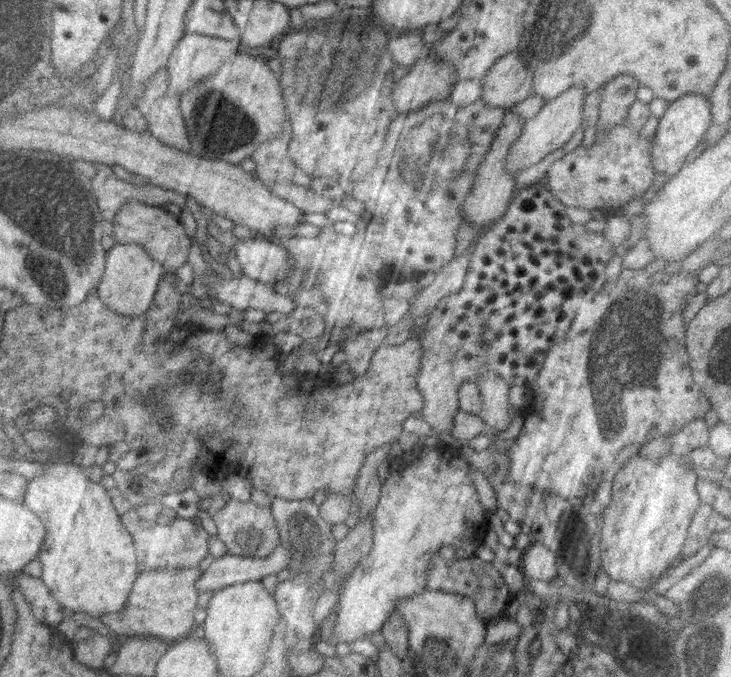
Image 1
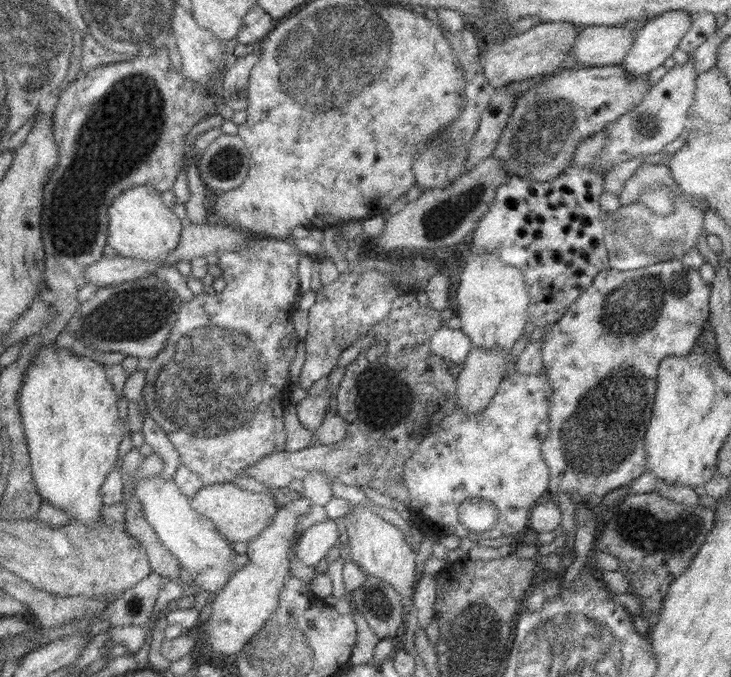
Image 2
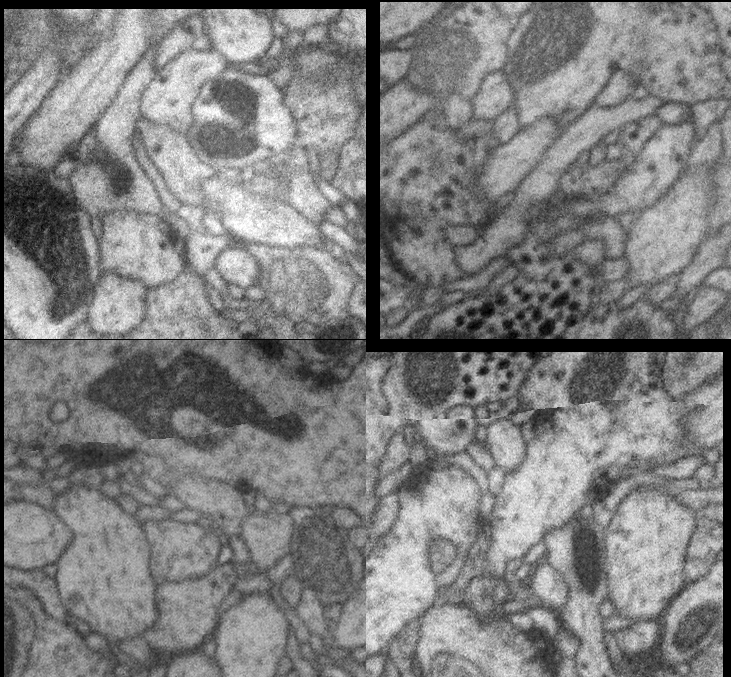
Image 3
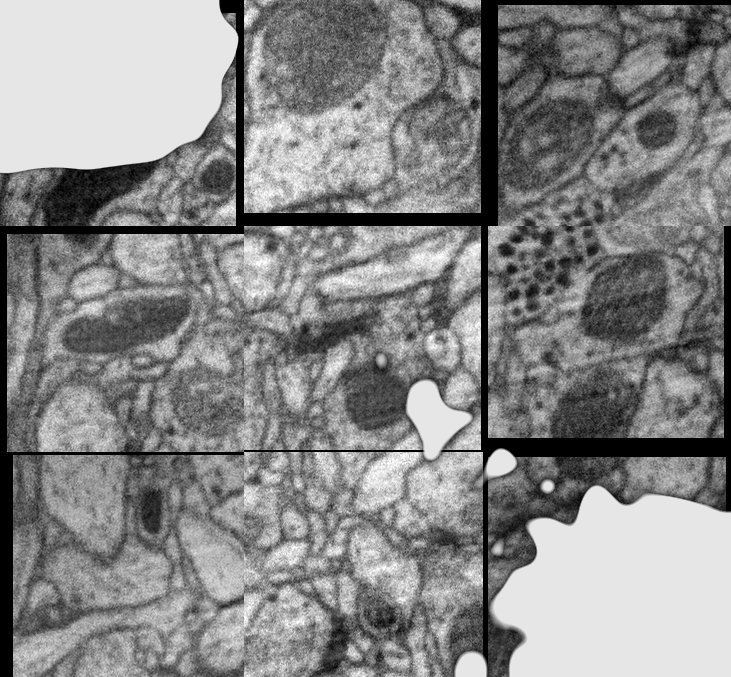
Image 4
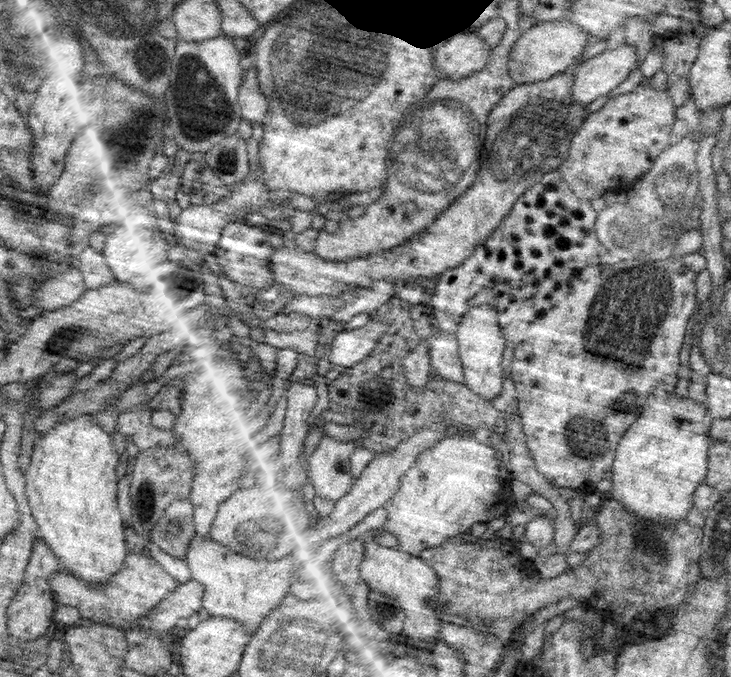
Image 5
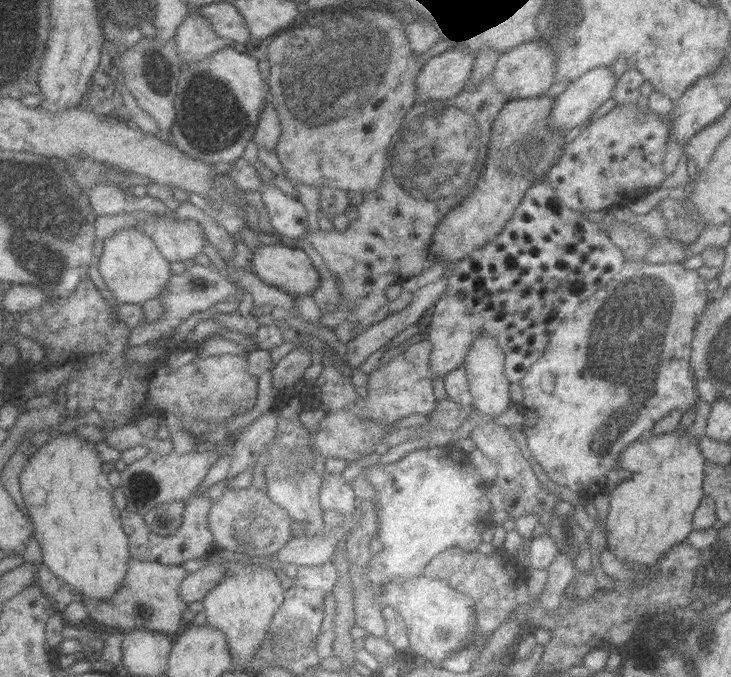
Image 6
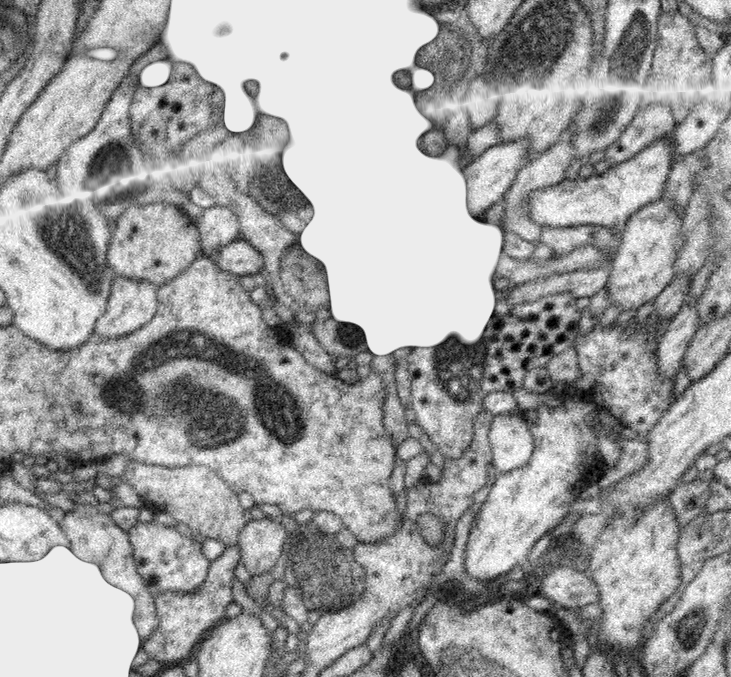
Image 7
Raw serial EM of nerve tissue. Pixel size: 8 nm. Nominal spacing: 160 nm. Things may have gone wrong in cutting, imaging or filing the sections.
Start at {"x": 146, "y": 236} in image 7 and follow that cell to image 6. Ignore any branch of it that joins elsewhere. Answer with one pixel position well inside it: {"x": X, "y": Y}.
{"x": 177, "y": 241}

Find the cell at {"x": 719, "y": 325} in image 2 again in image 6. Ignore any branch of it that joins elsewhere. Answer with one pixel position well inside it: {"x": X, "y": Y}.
{"x": 724, "y": 419}

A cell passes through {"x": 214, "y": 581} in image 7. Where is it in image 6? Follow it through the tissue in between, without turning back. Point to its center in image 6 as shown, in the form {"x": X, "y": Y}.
{"x": 148, "y": 599}

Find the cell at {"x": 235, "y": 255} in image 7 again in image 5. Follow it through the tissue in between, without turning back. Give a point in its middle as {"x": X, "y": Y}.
{"x": 528, "y": 132}

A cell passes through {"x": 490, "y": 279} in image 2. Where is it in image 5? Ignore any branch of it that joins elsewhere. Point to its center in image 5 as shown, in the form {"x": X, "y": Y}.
{"x": 480, "y": 338}

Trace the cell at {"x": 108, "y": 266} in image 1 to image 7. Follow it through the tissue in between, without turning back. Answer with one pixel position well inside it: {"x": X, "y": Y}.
{"x": 132, "y": 304}

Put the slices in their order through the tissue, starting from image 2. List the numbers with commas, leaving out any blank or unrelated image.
2, 4, 5, 6, 1, 3, 7

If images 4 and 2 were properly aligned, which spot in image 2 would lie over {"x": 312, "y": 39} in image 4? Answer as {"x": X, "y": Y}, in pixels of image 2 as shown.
{"x": 319, "y": 52}

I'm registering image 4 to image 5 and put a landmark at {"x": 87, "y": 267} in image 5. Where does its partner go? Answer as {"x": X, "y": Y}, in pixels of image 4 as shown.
{"x": 89, "y": 268}

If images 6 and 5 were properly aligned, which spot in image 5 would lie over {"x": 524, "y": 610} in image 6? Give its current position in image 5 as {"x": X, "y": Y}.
{"x": 520, "y": 603}

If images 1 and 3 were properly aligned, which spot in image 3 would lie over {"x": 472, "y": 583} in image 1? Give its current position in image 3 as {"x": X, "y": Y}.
{"x": 477, "y": 595}

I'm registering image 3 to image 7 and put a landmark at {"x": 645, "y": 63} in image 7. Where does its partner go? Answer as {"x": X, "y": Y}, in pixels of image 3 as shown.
{"x": 653, "y": 64}

